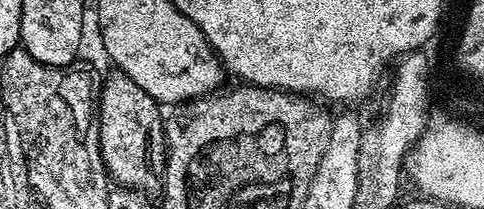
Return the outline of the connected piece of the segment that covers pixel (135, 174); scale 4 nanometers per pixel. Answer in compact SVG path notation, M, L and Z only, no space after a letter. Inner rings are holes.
M115 71L105 77L106 85L96 100L98 137L102 160L115 185L127 188L157 189L166 171L166 130L164 112L152 94L144 94L132 78Z

